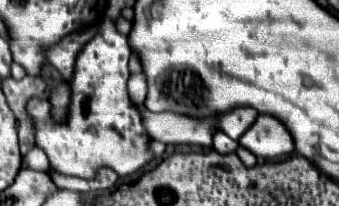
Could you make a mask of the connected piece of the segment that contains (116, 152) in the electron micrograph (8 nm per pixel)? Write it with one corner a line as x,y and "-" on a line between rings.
105,18
95,38
77,56
67,122
53,122
51,104
47,100
31,98
27,102
27,112
35,118
35,144
47,152
51,166
59,172
91,180
99,168
111,168
117,176
129,176
155,158
149,148
151,136
143,126
141,110
127,94
129,56
131,48
127,36
115,28
113,20

